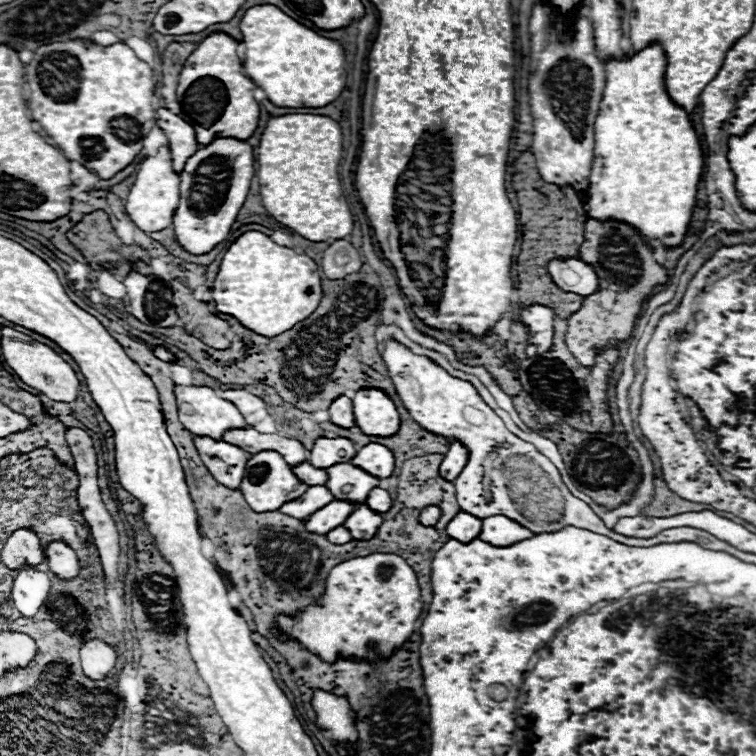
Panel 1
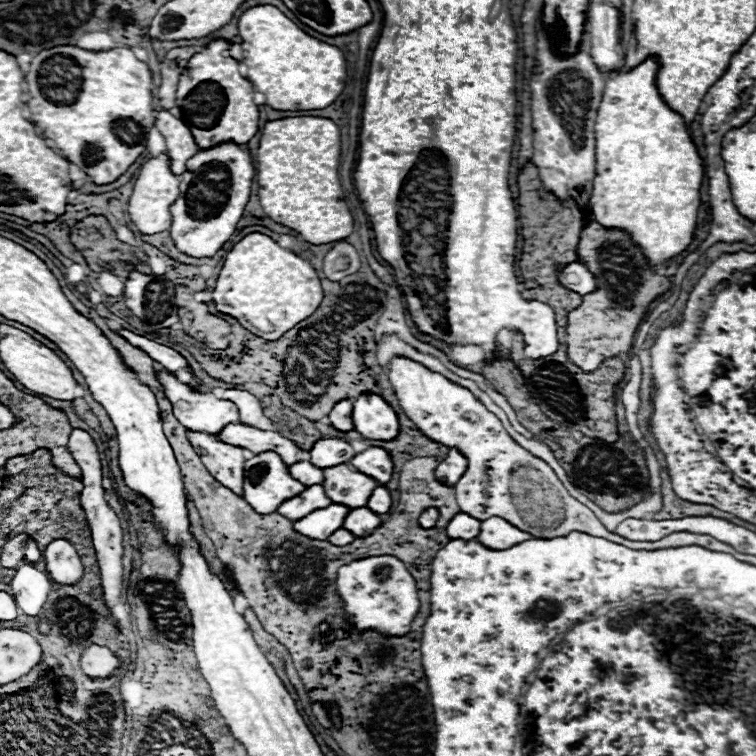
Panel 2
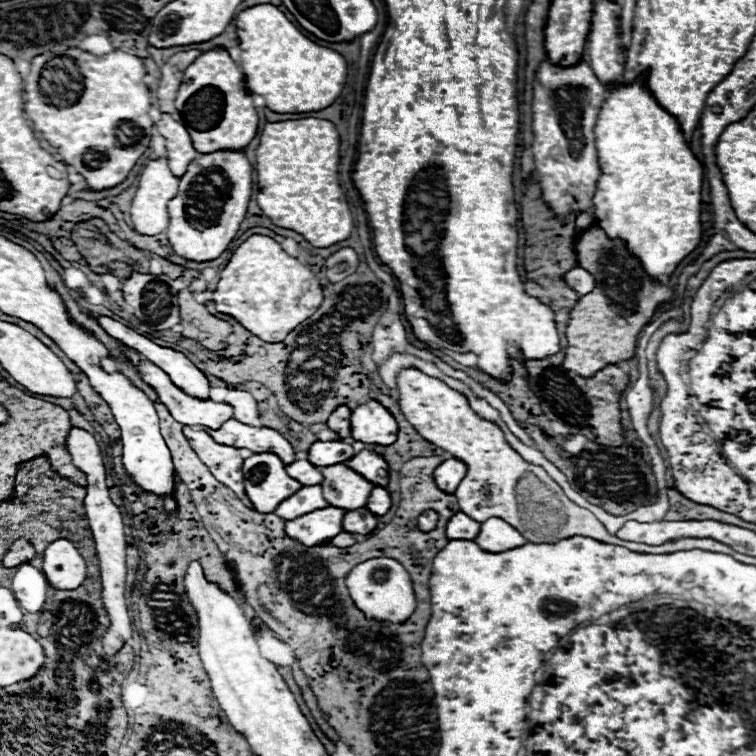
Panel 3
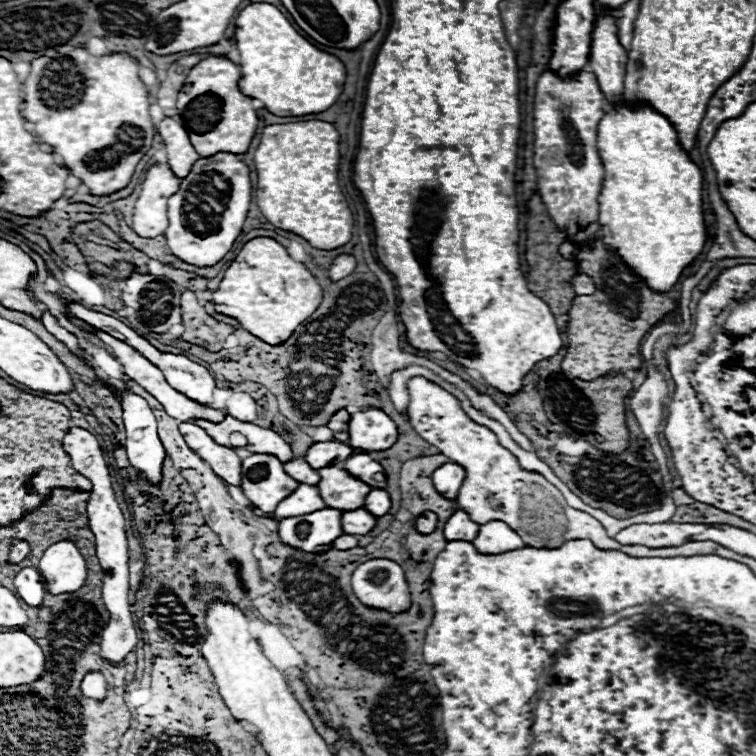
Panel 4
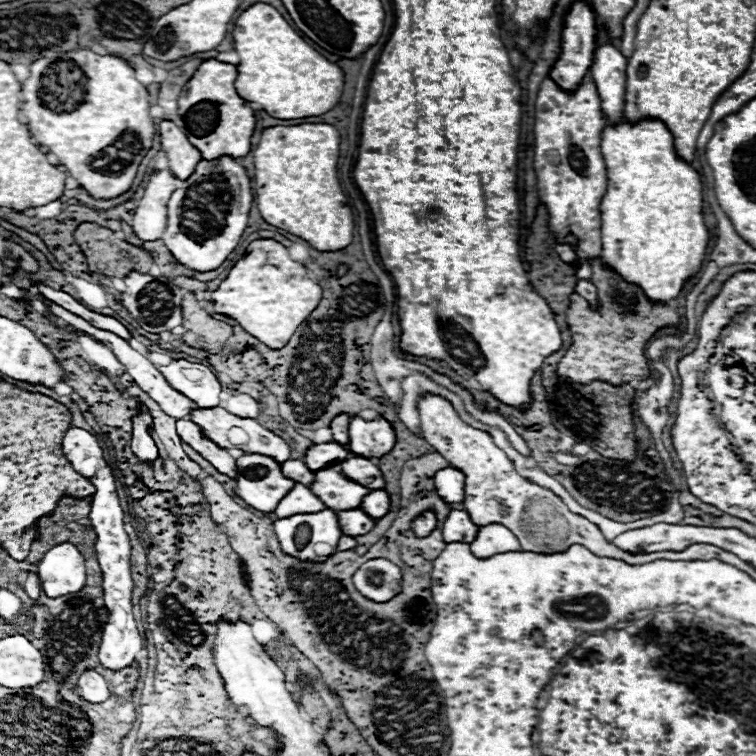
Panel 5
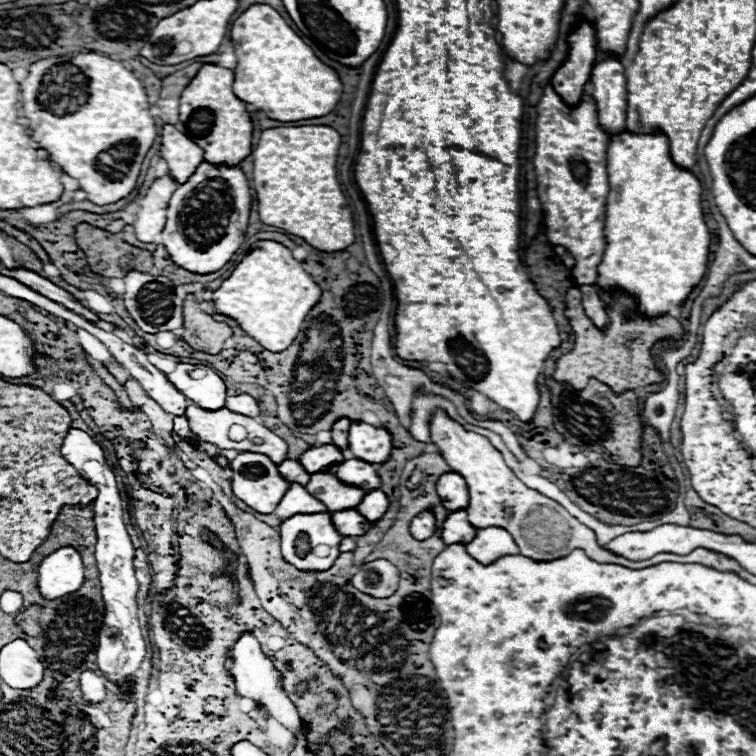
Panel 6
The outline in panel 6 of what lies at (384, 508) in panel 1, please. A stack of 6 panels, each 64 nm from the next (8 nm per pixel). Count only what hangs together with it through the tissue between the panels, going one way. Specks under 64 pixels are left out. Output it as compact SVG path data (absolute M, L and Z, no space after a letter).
M374 490L374 492L368 492L356 508L358 512L362 512L362 516L366 516L366 520L376 522L388 512L388 504L390 502L386 500L386 494L382 490Z

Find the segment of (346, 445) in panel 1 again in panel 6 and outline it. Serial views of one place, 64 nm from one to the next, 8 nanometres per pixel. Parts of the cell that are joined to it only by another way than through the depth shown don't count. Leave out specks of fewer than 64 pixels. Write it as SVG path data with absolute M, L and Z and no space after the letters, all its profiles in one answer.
M322 444L322 446L314 446L310 450L306 450L300 456L300 464L306 468L306 472L314 474L320 472L332 464L340 464L344 460L342 450L336 444Z

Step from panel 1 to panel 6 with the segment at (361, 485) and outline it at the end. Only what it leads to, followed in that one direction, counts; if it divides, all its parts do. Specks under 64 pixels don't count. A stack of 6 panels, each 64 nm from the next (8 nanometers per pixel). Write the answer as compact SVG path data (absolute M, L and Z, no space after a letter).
M332 472L312 474L306 490L312 496L318 496L318 500L322 500L330 512L338 512L338 508L356 508L366 494L366 490L358 486L342 484L342 480L338 480Z

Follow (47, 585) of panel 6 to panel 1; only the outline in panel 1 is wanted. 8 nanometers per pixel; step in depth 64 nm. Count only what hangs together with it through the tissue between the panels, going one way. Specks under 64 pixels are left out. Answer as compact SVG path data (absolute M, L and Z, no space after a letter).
M52 542L46 546L44 550L46 560L50 564L50 570L58 576L58 578L74 578L80 572L80 562L76 552L66 546L64 542Z

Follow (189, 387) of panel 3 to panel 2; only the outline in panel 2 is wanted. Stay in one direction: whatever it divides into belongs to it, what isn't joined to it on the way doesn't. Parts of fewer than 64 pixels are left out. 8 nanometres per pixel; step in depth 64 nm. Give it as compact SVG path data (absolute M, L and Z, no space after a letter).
M120 330L120 336L124 336L130 344L134 344L134 346L144 348L146 352L150 352L150 356L152 356L156 362L160 362L160 364L162 364L166 370L170 370L170 372L174 372L174 370L178 370L178 368L188 368L186 360L184 360L176 350L172 350L172 348L168 348L168 346L156 344L156 342L144 338L144 336L138 336L138 334L130 332L130 330Z

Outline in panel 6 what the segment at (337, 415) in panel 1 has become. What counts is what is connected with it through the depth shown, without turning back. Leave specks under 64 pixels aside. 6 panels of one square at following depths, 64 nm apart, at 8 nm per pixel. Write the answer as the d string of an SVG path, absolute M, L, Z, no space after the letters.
M342 418L342 420L336 420L332 424L332 442L346 450L348 448L348 426L350 426L350 420L348 418Z

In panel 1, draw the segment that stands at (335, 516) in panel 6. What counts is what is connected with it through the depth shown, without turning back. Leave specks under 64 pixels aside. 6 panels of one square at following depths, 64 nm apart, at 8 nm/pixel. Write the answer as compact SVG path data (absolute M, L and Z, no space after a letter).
M360 504L344 522L344 528L350 530L354 540L370 540L376 536L380 524L384 522L382 514L374 512L366 504Z

